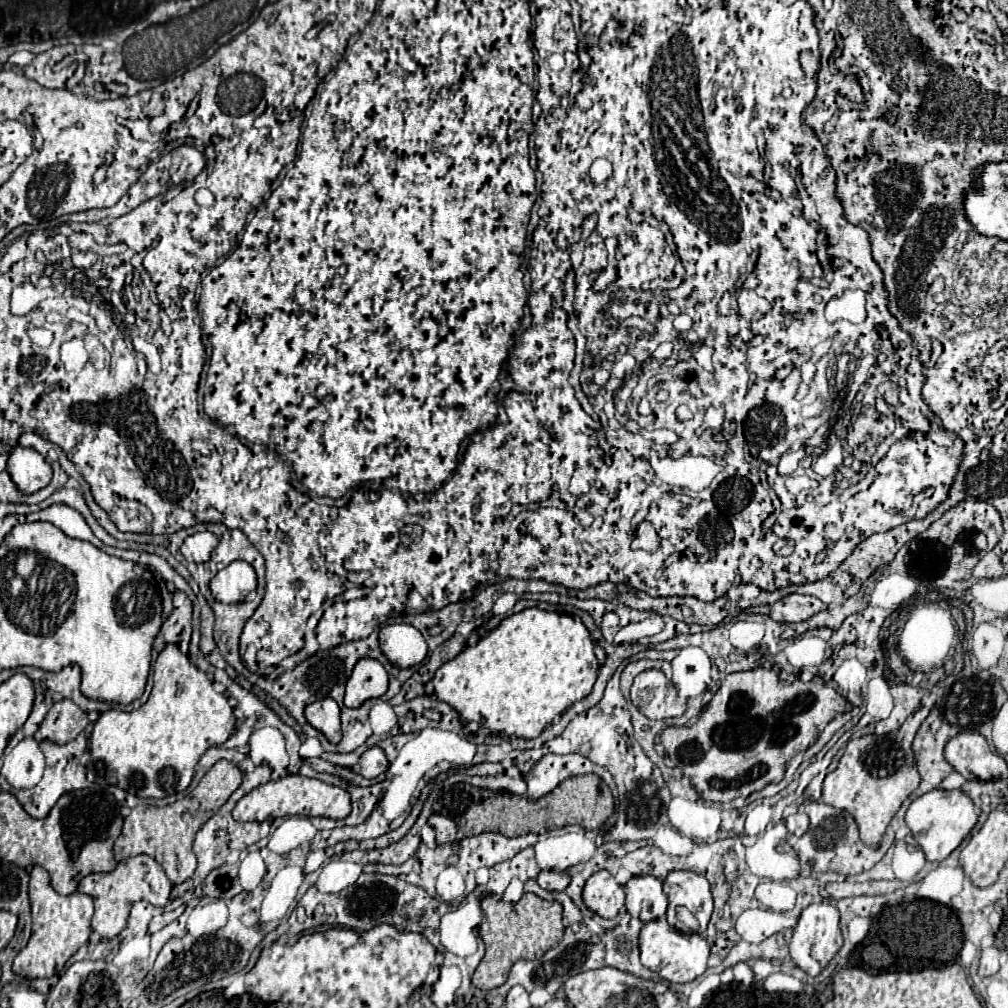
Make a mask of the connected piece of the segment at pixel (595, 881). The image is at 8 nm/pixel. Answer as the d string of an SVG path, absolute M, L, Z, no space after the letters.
M600 870L586 880L582 900L588 910L596 912L598 916L616 918L624 906L624 888L616 884L610 872Z

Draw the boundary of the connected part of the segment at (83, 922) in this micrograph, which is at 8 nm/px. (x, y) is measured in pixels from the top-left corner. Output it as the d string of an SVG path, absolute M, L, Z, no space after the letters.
M34 866L30 872L30 904L32 904L32 936L24 950L14 958L14 974L24 978L50 978L66 960L84 944L92 932L90 918L94 914L94 902L88 894L74 892L60 896L50 886L50 876L42 866Z

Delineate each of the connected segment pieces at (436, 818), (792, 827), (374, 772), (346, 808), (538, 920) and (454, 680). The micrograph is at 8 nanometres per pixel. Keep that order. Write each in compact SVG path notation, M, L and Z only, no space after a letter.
M432 814L432 816L428 818L428 824L434 828L434 832L436 832L436 842L438 842L438 844L456 840L458 828L456 828L456 824L454 824L452 818L442 816L442 814Z
M794 812L784 822L786 822L788 832L794 834L794 836L802 836L808 830L808 824L810 824L810 820L808 820L808 816L804 812Z
M372 746L360 756L360 760L356 764L356 772L360 772L364 778L376 778L378 774L386 772L388 766L390 764L386 760L386 754L378 746Z
M290 774L290 776L278 778L278 780L270 780L262 786L256 786L232 810L232 816L240 822L248 822L248 820L264 822L264 820L292 816L292 814L326 816L326 818L334 818L334 820L344 820L350 814L350 796L346 790L330 786L322 780L304 778L300 774Z
M524 894L516 904L494 900L486 896L482 900L482 924L478 926L480 938L486 944L486 954L478 964L472 984L480 990L492 990L506 982L508 972L516 960L534 960L546 954L552 946L562 940L562 906L548 902L536 894Z
M526 608L518 614L506 616L496 630L482 638L476 646L466 646L454 660L442 664L434 678L434 696L450 704L464 720L474 720L480 726L504 732L518 738L536 738L540 732L568 706L586 698L598 676L598 660L594 656L594 642L578 616L546 612L540 608Z

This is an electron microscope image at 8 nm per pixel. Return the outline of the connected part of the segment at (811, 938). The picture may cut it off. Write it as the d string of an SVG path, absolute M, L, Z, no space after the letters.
M824 900L820 904L810 904L808 908L802 910L798 926L794 928L792 940L790 940L790 956L794 960L794 964L804 970L808 976L818 976L826 964L834 958L834 954L842 948L842 932L840 932L840 914L838 908Z

